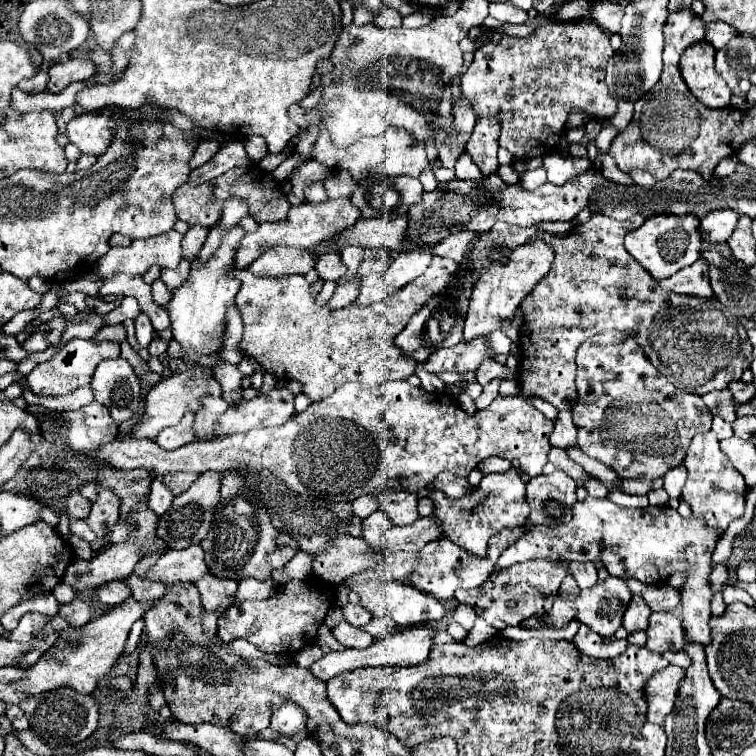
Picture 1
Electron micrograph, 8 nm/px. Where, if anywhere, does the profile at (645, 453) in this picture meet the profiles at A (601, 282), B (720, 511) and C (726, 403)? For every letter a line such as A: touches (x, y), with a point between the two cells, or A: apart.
A: touches (595, 335)
B: touches (690, 442)
C: touches (710, 411)

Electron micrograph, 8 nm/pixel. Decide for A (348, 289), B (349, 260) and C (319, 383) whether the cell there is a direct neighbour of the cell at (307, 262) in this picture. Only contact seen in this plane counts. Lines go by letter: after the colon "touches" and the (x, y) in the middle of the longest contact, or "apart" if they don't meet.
A: apart
B: apart
C: touches (272, 277)

